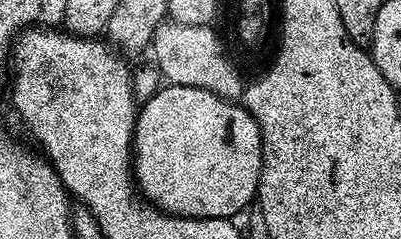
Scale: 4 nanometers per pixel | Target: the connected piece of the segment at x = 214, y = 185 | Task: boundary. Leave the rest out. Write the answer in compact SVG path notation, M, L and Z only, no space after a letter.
M166 84L158 89L155 95L151 95L151 99L143 102L137 110L137 122L133 128L132 170L136 188L143 194L144 200L148 201L150 205L157 206L162 213L175 217L227 217L233 219L236 218L236 213L244 214L257 196L257 184L261 178L261 132L244 104L228 101L226 97L220 97L199 87Z

